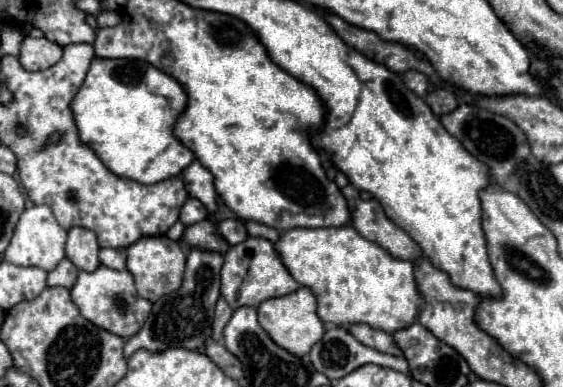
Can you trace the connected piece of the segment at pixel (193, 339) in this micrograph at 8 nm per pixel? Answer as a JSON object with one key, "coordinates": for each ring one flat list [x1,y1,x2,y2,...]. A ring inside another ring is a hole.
{"coordinates":[[191,247,187,257,185,279,179,291,165,295,153,305,153,311,143,325,143,329,125,341,125,357,133,355,137,349,163,351,167,347,185,347,185,349,203,349,211,339,211,323,213,309,219,297,219,269,223,265,223,255,217,251,205,251,199,247]]}

